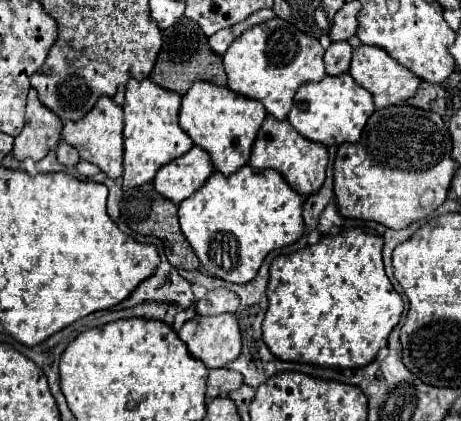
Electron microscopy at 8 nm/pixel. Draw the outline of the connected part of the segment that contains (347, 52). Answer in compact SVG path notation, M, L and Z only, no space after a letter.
M346 41L332 43L328 51L324 53L324 63L326 63L326 73L336 77L342 75L350 69L350 57L352 57L352 47Z

